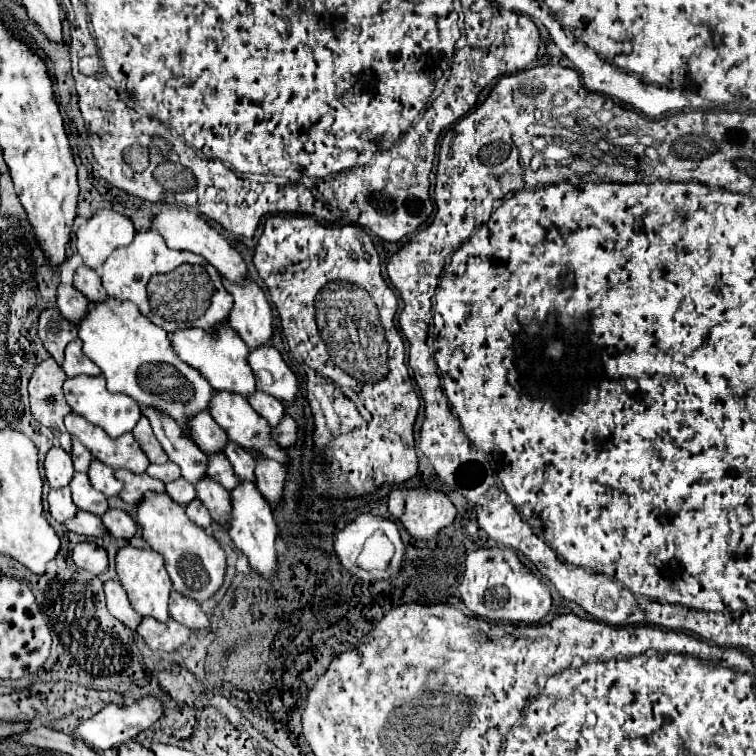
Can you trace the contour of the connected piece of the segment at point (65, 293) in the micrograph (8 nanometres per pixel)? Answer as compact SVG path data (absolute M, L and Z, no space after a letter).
M59 283L59 287L57 287L57 307L63 313L63 317L69 317L77 325L77 321L81 321L85 309L87 309L87 305L89 305L87 297L83 297L83 293L79 293L73 285Z

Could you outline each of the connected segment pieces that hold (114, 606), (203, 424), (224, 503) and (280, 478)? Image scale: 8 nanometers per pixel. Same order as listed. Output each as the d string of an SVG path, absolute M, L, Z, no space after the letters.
M105 581L105 583L103 583L103 591L105 591L105 601L107 601L109 613L111 613L115 619L123 621L127 627L137 629L141 617L139 617L139 613L131 607L129 597L127 597L123 585L121 585L119 581Z
M199 411L189 419L189 437L203 449L205 453L221 453L223 441L227 441L227 433L219 425L215 425L209 411Z
M203 477L197 485L197 497L207 505L211 517L221 523L221 525L229 525L229 511L231 511L231 503L229 503L229 491L219 485L217 481L213 481L211 477Z
M259 455L255 457L255 479L257 489L263 493L263 497L271 503L271 507L277 507L283 495L283 481L285 481L283 465L279 461L271 461Z

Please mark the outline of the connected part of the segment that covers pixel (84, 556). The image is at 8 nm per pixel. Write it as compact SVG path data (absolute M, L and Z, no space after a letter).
M83 541L77 543L73 549L73 561L77 567L87 569L95 575L103 573L107 569L107 553L103 547L95 545L93 541Z

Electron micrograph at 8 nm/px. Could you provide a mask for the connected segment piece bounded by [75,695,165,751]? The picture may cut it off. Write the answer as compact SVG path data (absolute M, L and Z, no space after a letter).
M141 697L137 701L133 701L129 707L125 705L117 705L117 703L109 703L107 707L103 707L101 711L97 711L95 715L91 715L89 719L85 719L81 723L81 727L75 731L77 739L83 739L87 745L91 745L97 751L105 751L111 749L115 745L123 745L131 739L135 739L141 731L149 729L153 723L157 723L161 717L165 715L165 707L163 701L159 697Z

